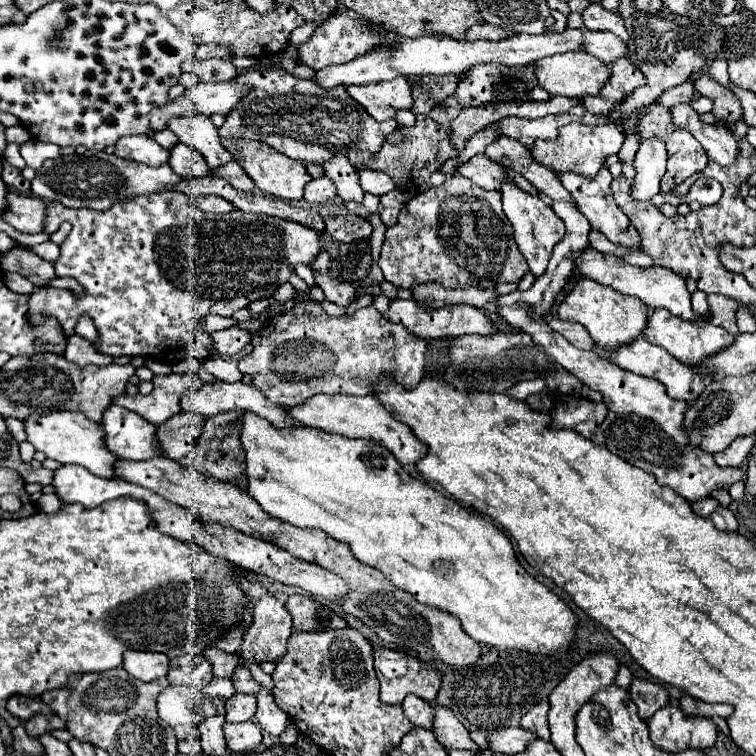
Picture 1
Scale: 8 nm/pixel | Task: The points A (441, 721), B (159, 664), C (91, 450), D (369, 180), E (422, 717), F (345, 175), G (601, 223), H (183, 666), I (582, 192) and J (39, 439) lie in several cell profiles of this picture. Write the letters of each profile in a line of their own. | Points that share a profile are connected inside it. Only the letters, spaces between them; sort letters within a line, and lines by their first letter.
A
B
C J
D
E
F
G I
H

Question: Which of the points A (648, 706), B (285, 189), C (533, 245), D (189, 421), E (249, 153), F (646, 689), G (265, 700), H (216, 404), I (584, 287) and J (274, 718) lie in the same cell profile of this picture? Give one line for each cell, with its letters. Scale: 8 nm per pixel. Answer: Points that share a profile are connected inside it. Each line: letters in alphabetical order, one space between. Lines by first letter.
A F
B E
C
D
G J
H
I

